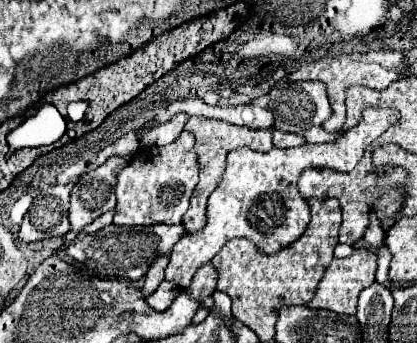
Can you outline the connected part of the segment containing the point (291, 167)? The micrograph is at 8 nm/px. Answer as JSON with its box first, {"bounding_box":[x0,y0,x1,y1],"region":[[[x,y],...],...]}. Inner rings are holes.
{"bounding_box":[165,107,399,289],"region":[[[365,107],[363,115],[359,119],[359,123],[349,129],[347,133],[343,133],[339,139],[331,141],[331,143],[321,143],[321,145],[301,145],[301,147],[293,147],[293,149],[269,149],[267,153],[257,153],[253,149],[235,149],[227,155],[227,167],[223,173],[223,179],[219,183],[219,187],[209,195],[207,201],[207,223],[201,231],[197,233],[185,233],[173,247],[171,251],[171,261],[165,269],[165,281],[187,289],[195,271],[209,263],[221,249],[223,245],[233,239],[233,237],[245,237],[251,239],[259,251],[263,253],[277,253],[279,249],[291,245],[293,241],[299,239],[299,235],[303,235],[307,223],[309,223],[309,205],[305,203],[305,199],[301,197],[301,193],[297,191],[297,177],[301,175],[303,169],[307,167],[331,167],[337,171],[351,171],[359,159],[363,157],[363,151],[367,145],[371,145],[379,135],[383,135],[393,123],[397,123],[399,119],[399,111],[395,109],[383,109],[383,107]]]}

